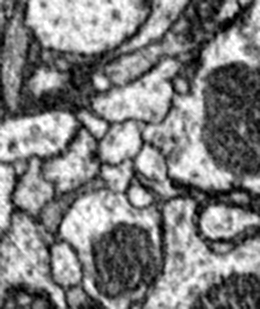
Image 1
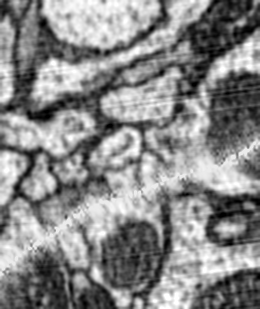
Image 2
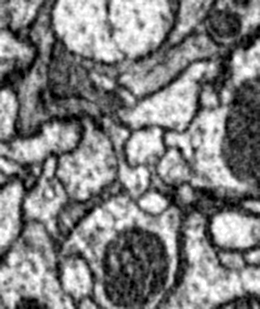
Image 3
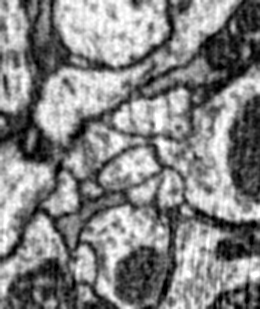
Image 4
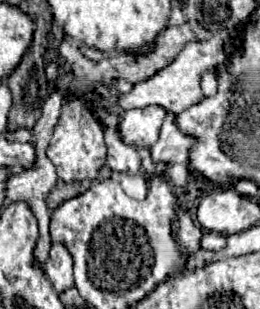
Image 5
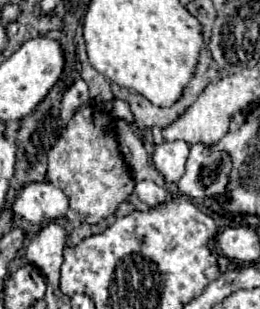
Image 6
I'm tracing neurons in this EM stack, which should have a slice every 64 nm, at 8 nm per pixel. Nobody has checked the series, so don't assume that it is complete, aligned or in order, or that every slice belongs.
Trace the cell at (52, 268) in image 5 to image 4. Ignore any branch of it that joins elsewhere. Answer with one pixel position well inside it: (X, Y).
(84, 267)

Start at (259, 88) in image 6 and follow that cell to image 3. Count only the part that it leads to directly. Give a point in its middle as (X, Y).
(172, 109)

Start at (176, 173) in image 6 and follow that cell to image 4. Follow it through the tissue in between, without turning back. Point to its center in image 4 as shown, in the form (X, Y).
(138, 165)

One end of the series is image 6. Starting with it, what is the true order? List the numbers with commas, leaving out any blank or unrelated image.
6, 5, 3, 1, 2, 4

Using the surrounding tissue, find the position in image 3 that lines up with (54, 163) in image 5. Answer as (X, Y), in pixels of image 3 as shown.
(63, 184)

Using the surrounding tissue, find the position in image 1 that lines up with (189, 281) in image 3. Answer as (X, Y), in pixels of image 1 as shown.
(176, 272)

